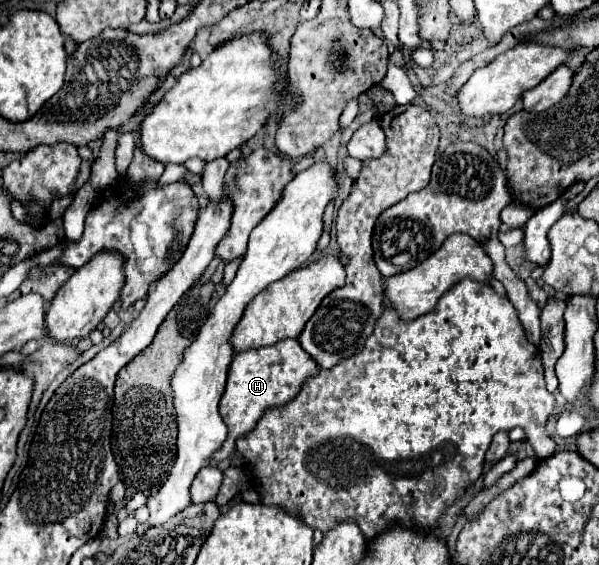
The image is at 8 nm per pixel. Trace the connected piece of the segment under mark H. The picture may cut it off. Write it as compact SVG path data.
M284 339L272 347L260 347L260 349L248 349L234 355L234 361L228 371L226 391L220 399L220 415L228 427L228 435L222 443L222 447L212 455L212 461L222 461L234 453L234 443L240 435L254 429L256 421L268 407L284 405L290 401L298 391L302 381L318 373L316 361L308 357L308 353L300 347L296 339Z

